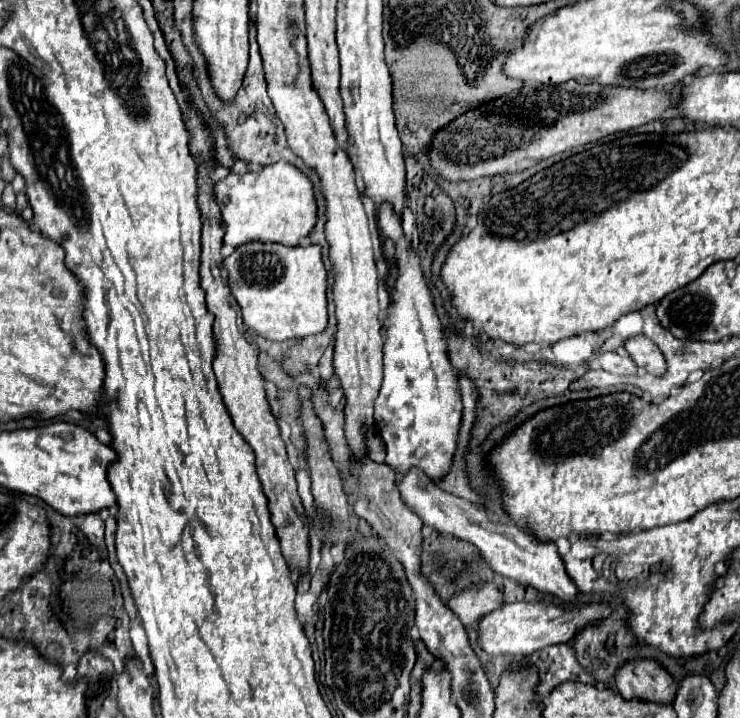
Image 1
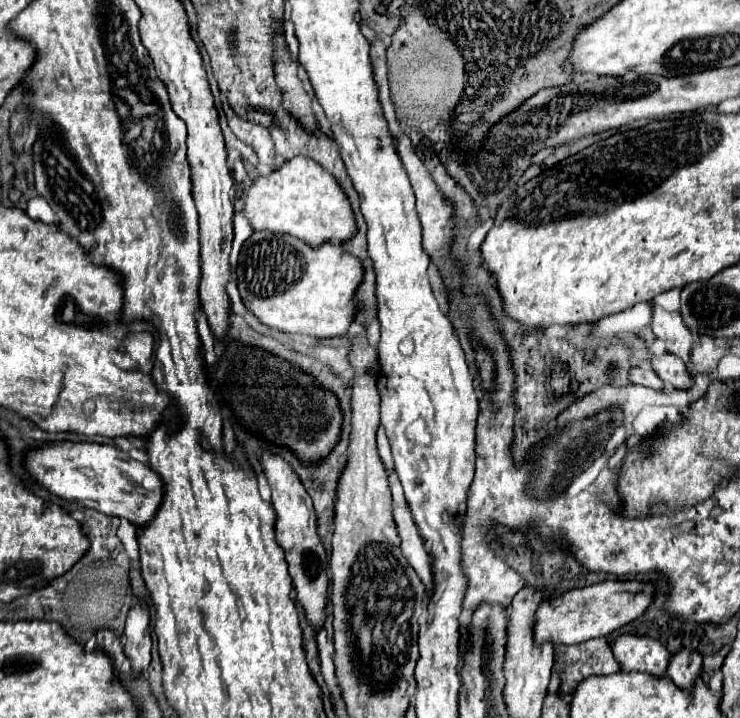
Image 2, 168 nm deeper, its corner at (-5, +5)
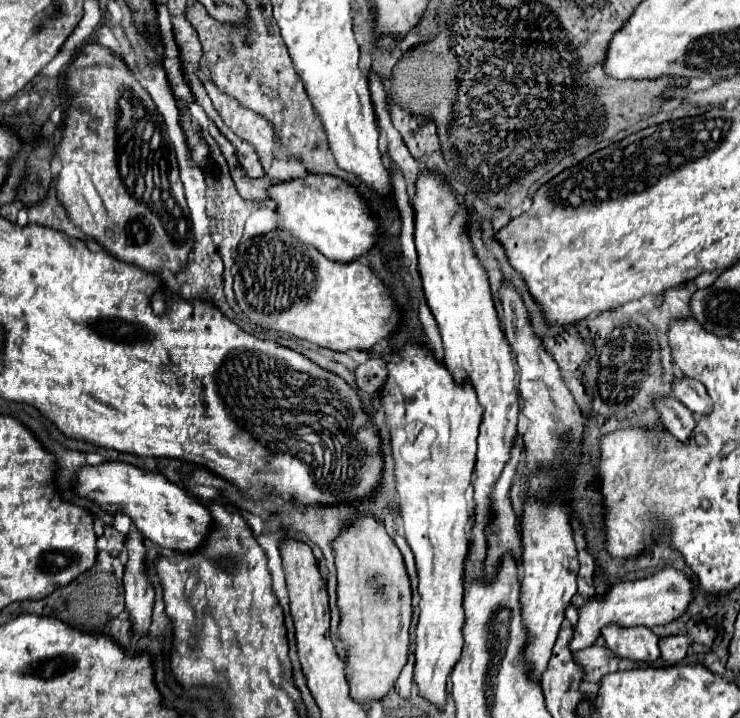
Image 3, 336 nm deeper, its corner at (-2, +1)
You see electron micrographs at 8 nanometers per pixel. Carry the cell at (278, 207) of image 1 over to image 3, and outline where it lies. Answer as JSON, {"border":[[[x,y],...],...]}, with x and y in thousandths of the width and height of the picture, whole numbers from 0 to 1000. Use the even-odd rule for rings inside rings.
{"border":[[[414,242],[411,248],[397,248],[397,251],[368,256],[362,262],[362,276],[373,284],[376,318],[384,318],[386,323],[392,323],[408,340],[424,343],[430,351],[435,351],[446,362],[476,365],[492,357],[508,340],[508,309],[497,301],[495,284],[484,273],[481,262],[465,253],[462,248],[443,245],[443,242]]]}

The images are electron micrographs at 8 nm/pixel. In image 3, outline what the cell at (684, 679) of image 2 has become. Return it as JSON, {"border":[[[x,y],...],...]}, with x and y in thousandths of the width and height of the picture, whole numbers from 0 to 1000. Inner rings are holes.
{"border":[[[903,886],[892,891],[892,916],[903,925],[911,928],[916,922],[922,922],[930,914],[930,889],[927,886]]]}

